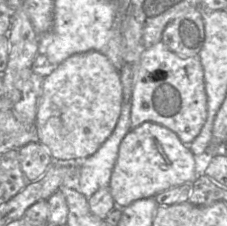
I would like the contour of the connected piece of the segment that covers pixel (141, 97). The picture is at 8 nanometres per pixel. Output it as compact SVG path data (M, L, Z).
M162 41L154 44L141 55L130 102L133 128L147 121L158 123L175 132L190 148L207 120L204 70L199 57L182 58Z

